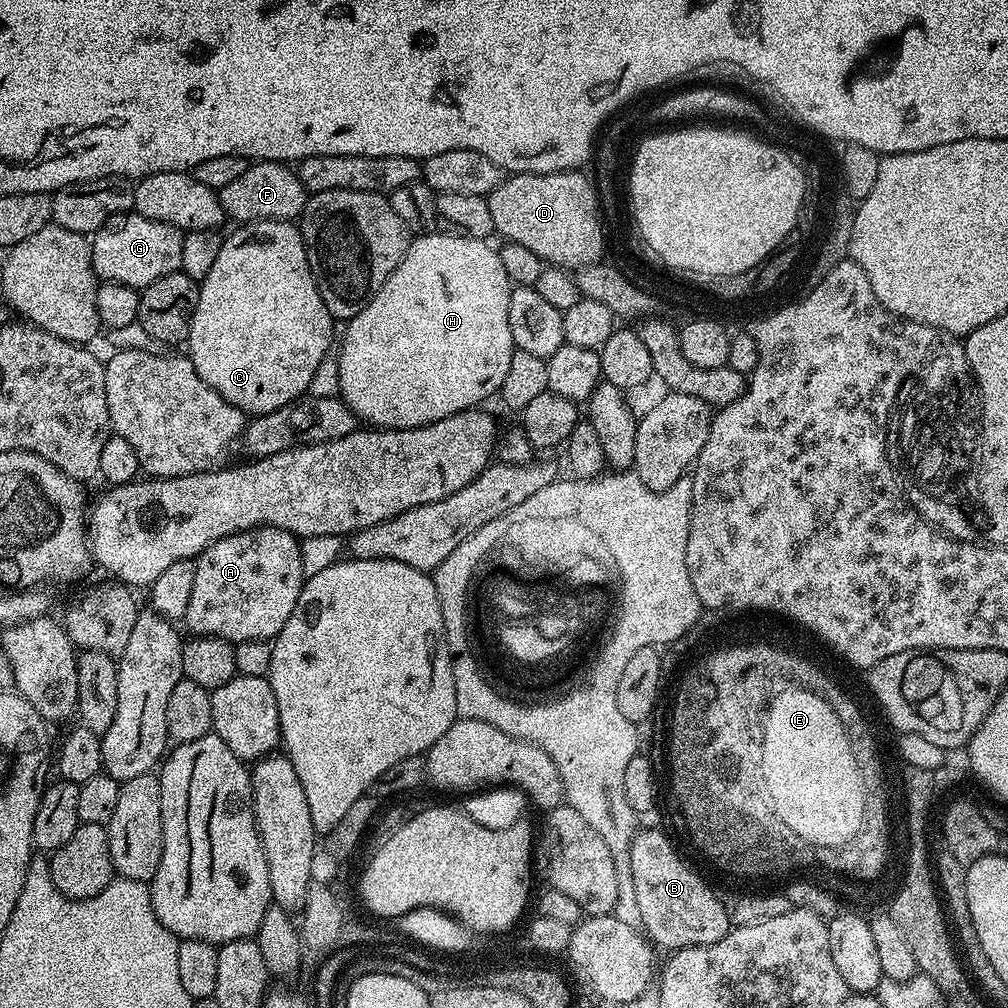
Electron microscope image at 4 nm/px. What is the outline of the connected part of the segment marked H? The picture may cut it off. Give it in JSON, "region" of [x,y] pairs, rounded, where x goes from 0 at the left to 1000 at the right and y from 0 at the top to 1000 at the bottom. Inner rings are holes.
{"region":[[[417,232],[406,241],[403,252],[391,264],[387,276],[375,284],[371,296],[363,300],[356,312],[350,317],[344,318],[341,338],[335,341],[335,375],[337,376],[336,394],[347,403],[347,407],[362,422],[372,423],[374,426],[383,425],[414,425],[423,423],[427,419],[435,419],[438,415],[446,415],[446,411],[462,409],[465,405],[479,402],[479,397],[491,394],[496,388],[502,371],[506,368],[506,355],[510,348],[504,309],[506,308],[506,292],[509,283],[504,280],[502,267],[498,264],[498,256],[491,245],[487,246],[484,238],[471,238],[465,234],[450,234],[447,232]]]}

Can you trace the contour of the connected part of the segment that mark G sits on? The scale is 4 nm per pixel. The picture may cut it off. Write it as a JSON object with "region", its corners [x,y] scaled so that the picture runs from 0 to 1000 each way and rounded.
{"region":[[[138,212],[124,213],[119,220],[116,226],[108,225],[106,228],[100,228],[89,238],[91,267],[95,269],[100,279],[124,282],[142,288],[157,280],[157,276],[165,276],[165,272],[179,269],[183,239],[183,230],[180,227],[174,226],[172,222]]]}

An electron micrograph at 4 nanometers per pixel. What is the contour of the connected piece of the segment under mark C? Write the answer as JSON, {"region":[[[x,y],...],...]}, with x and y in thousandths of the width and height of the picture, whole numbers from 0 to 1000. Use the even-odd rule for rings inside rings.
{"region":[[[257,218],[251,222],[238,222],[235,227],[235,230],[225,231],[222,234],[220,249],[216,252],[211,266],[208,267],[208,272],[204,272],[204,276],[197,279],[198,291],[188,323],[188,331],[185,338],[185,352],[189,357],[192,367],[196,367],[196,375],[200,375],[200,379],[204,379],[208,387],[220,391],[220,395],[224,395],[228,403],[236,403],[236,407],[253,415],[268,411],[288,399],[297,397],[306,389],[308,375],[312,375],[312,367],[315,367],[315,363],[319,363],[319,355],[323,355],[330,348],[329,321],[331,322],[331,315],[327,308],[323,308],[323,300],[319,300],[319,292],[315,292],[315,284],[312,280],[312,272],[304,256],[302,237],[293,221],[285,218]]]}

